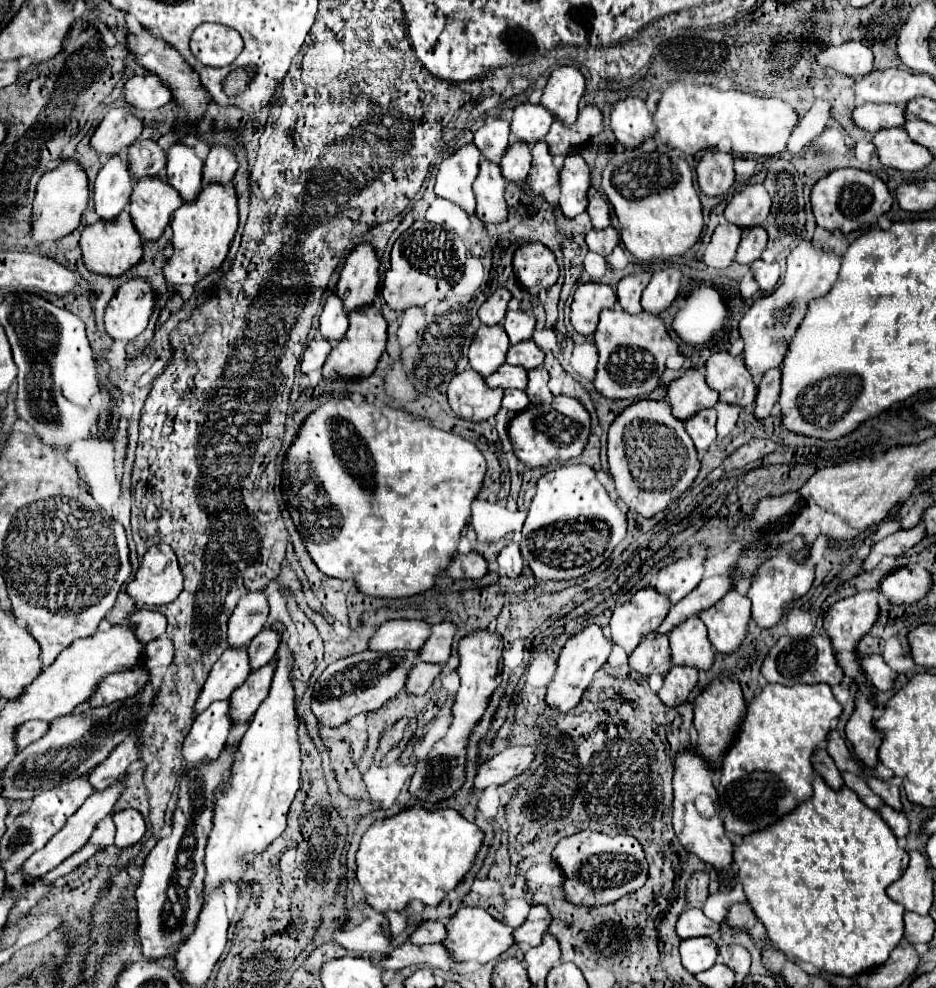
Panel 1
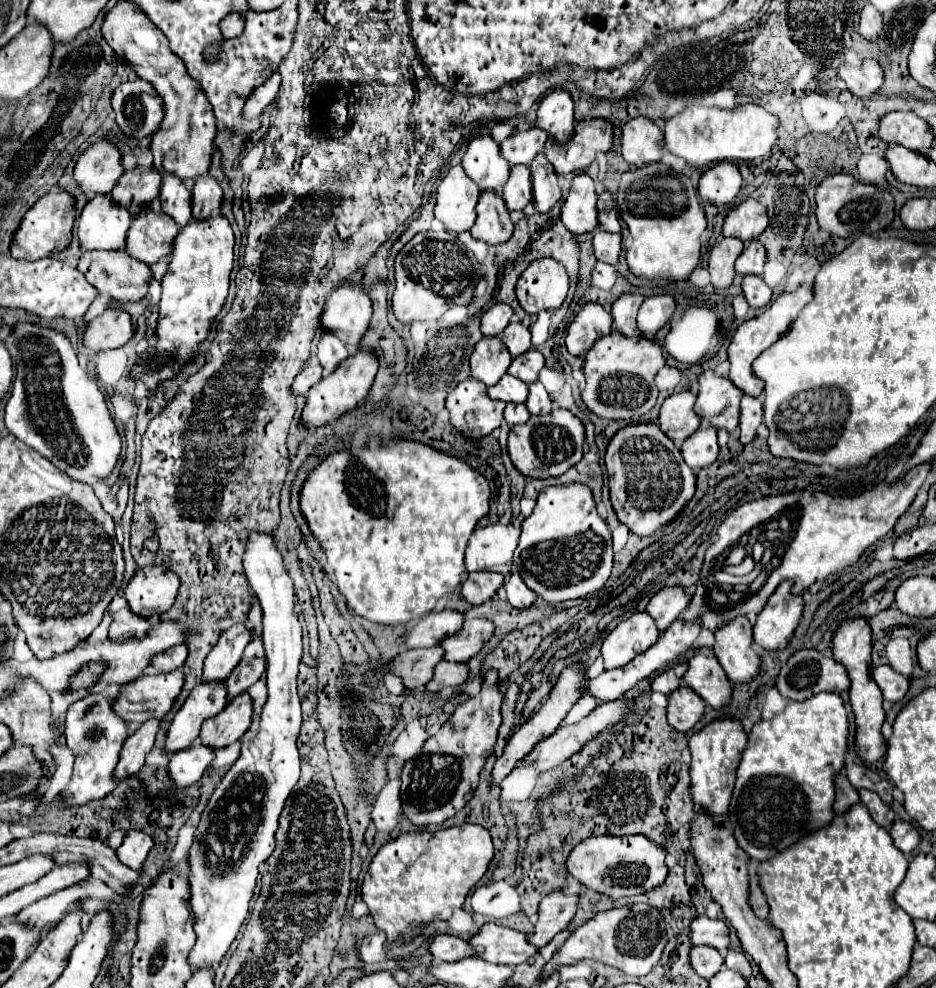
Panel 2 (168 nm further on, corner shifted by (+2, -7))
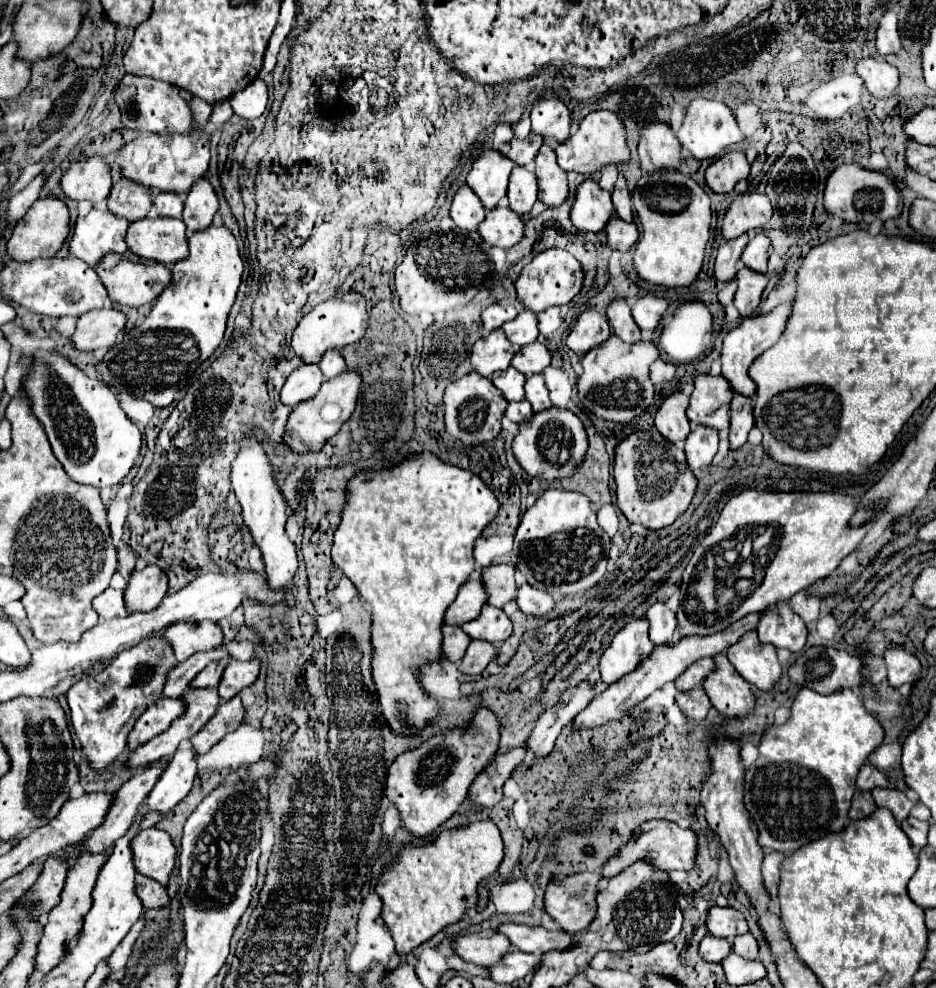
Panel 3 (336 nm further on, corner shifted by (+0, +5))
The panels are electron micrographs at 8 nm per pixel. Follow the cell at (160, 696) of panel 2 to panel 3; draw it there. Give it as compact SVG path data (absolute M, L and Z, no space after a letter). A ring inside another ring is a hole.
M218 648L218 650L212 650L212 652L194 654L192 658L188 658L182 664L178 664L168 674L168 680L166 680L166 686L164 686L164 696L166 698L180 698L182 690L186 690L190 686L190 682L194 680L194 676L198 672L202 672L212 660L220 660L220 658L228 658L228 656L230 654L224 648Z

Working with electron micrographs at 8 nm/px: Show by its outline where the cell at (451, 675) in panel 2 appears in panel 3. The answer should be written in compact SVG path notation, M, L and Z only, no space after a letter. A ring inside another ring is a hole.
M472 640L462 664L460 664L460 672L464 674L482 674L486 670L486 666L490 662L494 662L498 658L498 648L490 642L482 642L482 640Z

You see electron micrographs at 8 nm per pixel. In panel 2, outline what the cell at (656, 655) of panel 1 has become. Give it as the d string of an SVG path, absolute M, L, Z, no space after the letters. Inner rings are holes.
M678 662L676 666L664 670L664 674L658 674L654 680L652 680L652 690L656 692L664 692L664 694L670 694L672 690L676 690L680 684L682 684L682 676L686 672L688 664L686 662Z

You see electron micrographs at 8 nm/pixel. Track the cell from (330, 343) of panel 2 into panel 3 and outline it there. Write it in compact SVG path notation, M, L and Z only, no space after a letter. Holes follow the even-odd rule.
M330 350L324 354L322 362L320 362L320 370L324 374L324 380L328 378L336 378L338 374L342 374L346 370L346 362L340 354L340 350Z

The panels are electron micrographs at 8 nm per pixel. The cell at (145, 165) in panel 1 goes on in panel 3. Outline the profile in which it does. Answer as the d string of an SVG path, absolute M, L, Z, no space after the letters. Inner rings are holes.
M120 178L108 196L108 210L118 216L126 218L128 222L136 222L146 218L148 210L152 208L152 196L146 186Z

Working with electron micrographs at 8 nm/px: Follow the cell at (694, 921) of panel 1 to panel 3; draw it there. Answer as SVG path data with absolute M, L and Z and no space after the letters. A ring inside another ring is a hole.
M720 906L710 908L710 916L708 916L706 926L708 926L708 932L710 932L710 934L728 938L730 942L732 942L736 936L748 932L746 918L744 918L744 914L742 914L740 910L720 908Z

